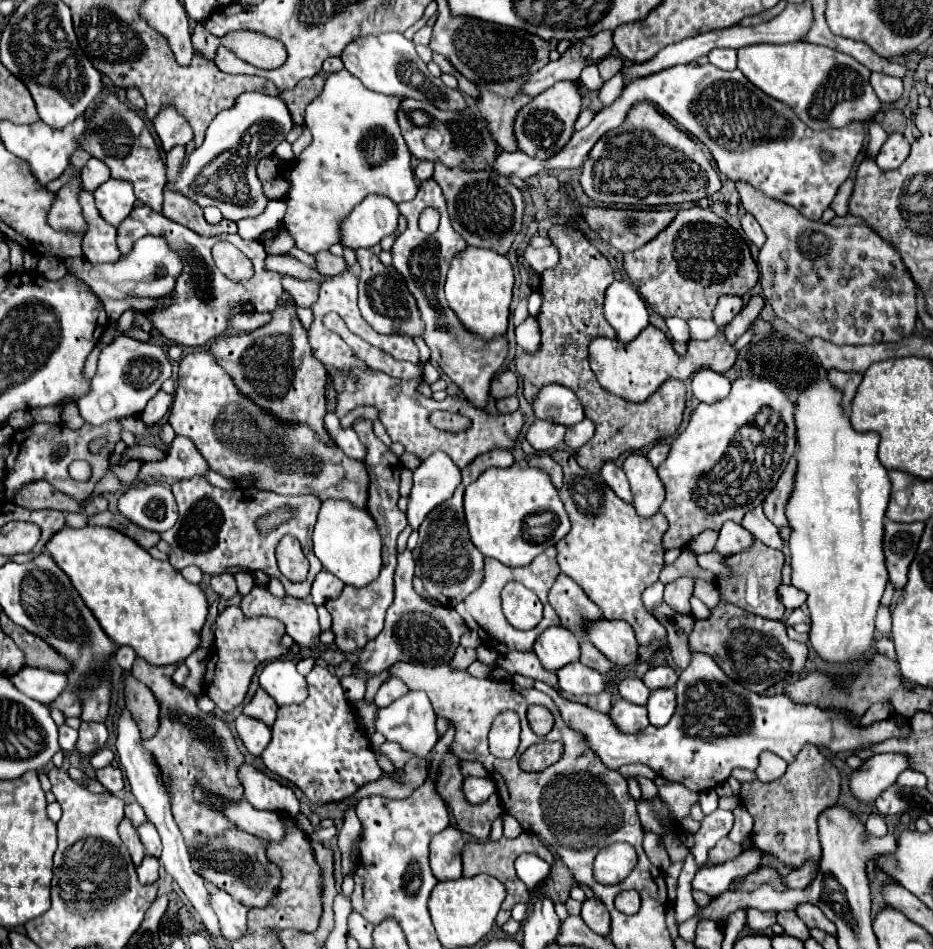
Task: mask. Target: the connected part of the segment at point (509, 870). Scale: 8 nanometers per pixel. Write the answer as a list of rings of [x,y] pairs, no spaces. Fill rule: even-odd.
[[[522,832],[518,838],[514,840],[508,840],[508,838],[500,838],[496,842],[470,842],[464,846],[464,852],[462,852],[462,864],[464,864],[464,876],[466,878],[472,878],[476,874],[488,874],[488,876],[494,876],[498,878],[504,886],[506,886],[506,902],[502,904],[498,916],[496,916],[496,924],[502,926],[508,918],[510,918],[510,912],[514,908],[514,904],[518,902],[528,902],[530,900],[530,894],[524,886],[522,880],[518,880],[516,876],[516,870],[514,870],[514,860],[524,854],[524,852],[532,852],[532,854],[538,854],[542,860],[546,860],[548,864],[554,864],[554,856],[552,852],[540,842],[538,836],[532,836],[528,832]]]

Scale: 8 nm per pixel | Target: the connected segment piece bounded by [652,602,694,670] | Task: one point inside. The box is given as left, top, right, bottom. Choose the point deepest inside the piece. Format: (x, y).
(678, 626)

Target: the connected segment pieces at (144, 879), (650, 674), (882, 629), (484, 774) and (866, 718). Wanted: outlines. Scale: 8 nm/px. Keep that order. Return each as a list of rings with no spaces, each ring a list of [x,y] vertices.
[[[144,856],[142,864],[136,868],[140,882],[142,882],[142,884],[152,884],[152,882],[156,882],[156,880],[158,880],[158,868],[160,868],[158,858]]]
[[[650,666],[646,670],[646,674],[642,676],[642,682],[650,688],[650,690],[658,690],[658,688],[672,688],[678,680],[678,674],[672,666]]]
[[[880,604],[878,612],[876,612],[876,630],[880,634],[890,636],[890,608],[884,604]]]
[[[460,762],[460,772],[464,778],[468,776],[480,776],[480,778],[490,778],[488,770],[480,762]]]
[[[874,704],[858,722],[860,722],[860,726],[870,726],[870,724],[874,724],[874,722],[878,722],[878,720],[890,718],[892,712],[894,712],[894,710],[888,708],[888,704]]]

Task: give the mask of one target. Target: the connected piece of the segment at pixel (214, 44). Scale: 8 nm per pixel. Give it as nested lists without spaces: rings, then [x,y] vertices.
[[[196,24],[194,34],[192,34],[192,42],[194,42],[194,50],[196,50],[200,56],[204,56],[206,60],[214,60],[216,50],[218,50],[218,46],[220,46],[220,38],[204,32],[204,30],[200,28],[200,24]]]

